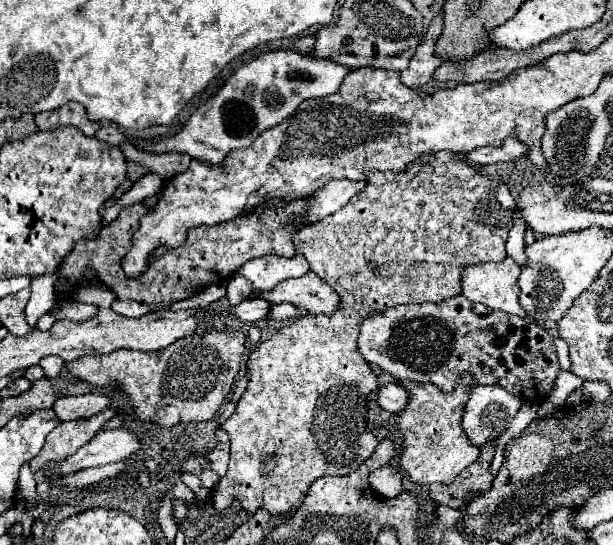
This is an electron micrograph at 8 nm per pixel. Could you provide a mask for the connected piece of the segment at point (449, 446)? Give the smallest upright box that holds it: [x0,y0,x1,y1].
[397,375,479,485]

